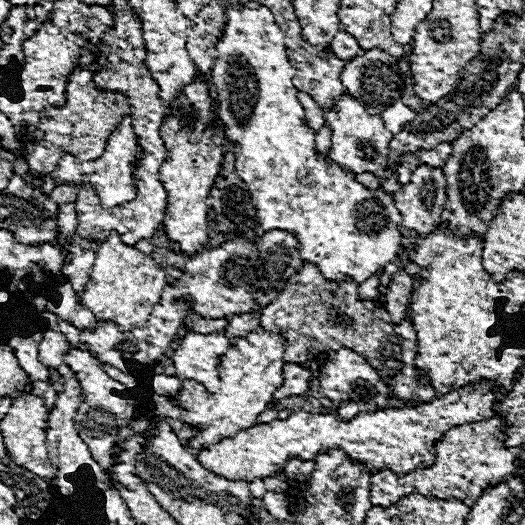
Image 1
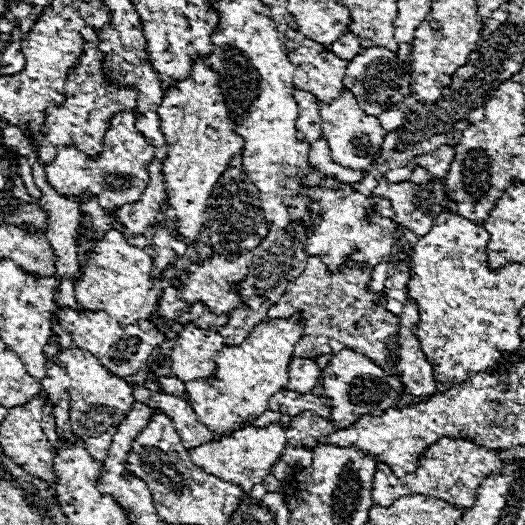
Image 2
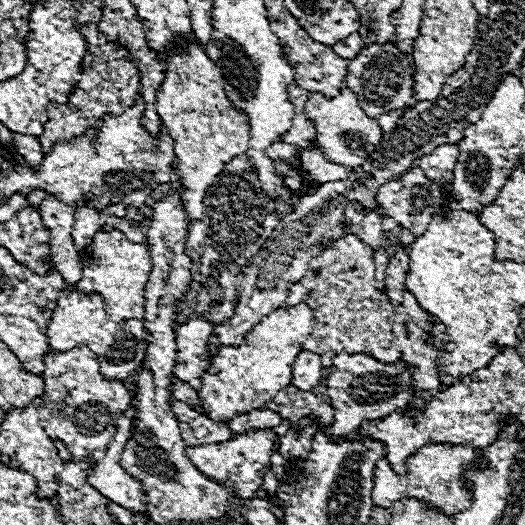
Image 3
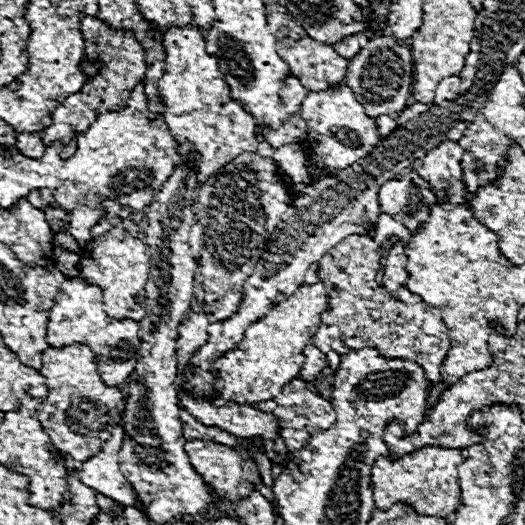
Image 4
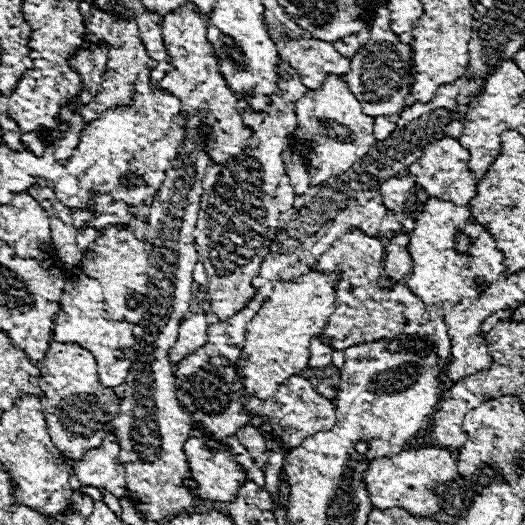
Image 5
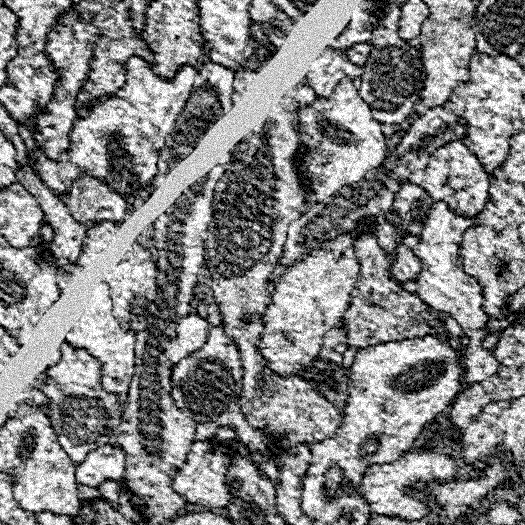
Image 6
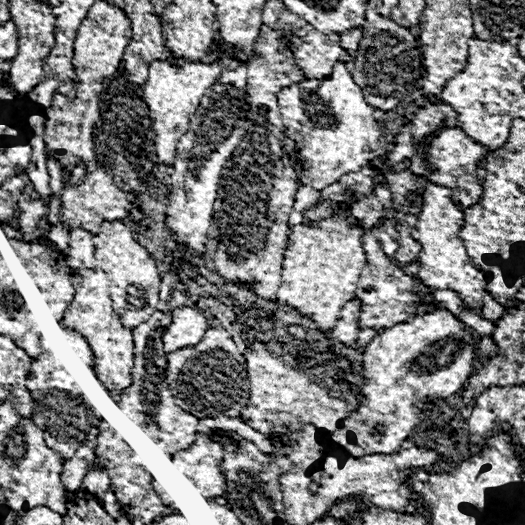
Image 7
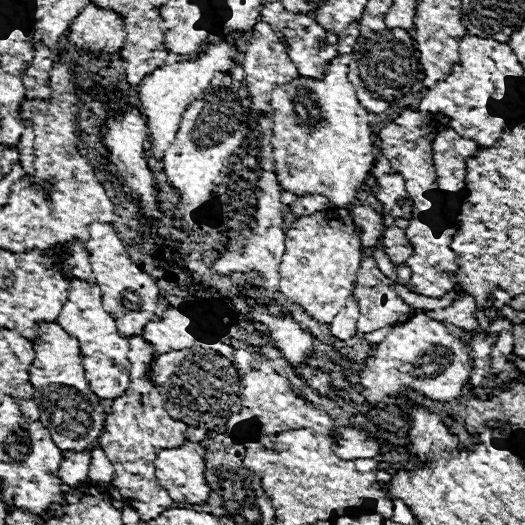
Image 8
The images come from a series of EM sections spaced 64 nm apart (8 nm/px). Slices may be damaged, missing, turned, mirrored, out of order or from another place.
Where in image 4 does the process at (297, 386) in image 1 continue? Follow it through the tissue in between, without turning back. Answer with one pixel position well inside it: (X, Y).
(316, 361)

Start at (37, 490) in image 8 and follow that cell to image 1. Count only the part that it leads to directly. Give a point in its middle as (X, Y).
(24, 429)

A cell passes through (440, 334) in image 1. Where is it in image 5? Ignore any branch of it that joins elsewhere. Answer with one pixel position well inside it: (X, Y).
(442, 278)

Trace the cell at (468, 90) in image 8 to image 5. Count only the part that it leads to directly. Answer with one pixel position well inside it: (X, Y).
(499, 107)

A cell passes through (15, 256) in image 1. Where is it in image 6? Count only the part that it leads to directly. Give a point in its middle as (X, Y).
(13, 213)

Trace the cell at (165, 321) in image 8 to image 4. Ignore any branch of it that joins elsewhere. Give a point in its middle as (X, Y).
(193, 333)

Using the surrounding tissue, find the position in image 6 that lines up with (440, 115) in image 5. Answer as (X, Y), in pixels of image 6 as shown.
(448, 121)

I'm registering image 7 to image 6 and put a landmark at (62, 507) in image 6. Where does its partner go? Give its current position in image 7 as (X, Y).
(51, 506)

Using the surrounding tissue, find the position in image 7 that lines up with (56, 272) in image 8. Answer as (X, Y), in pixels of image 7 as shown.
(61, 269)

